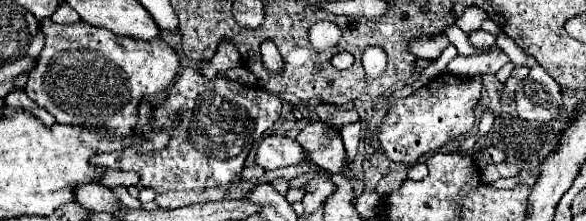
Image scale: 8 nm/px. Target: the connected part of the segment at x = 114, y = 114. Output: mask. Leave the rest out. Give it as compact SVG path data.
M51 19L41 21L41 31L45 33L45 47L39 55L37 67L31 71L25 91L31 101L49 111L59 123L71 125L99 125L107 135L127 135L137 123L137 103L143 97L151 97L153 93L167 89L181 67L181 59L161 37L153 41L129 39L123 35L115 35L107 29L93 27L85 21L71 25L57 25Z

